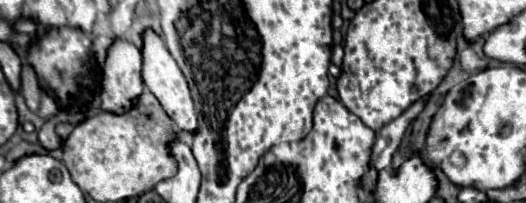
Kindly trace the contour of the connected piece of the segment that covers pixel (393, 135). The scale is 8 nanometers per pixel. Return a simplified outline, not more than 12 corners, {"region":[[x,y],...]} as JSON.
{"region":[[428,97],[410,105],[398,119],[378,131],[372,165],[386,169],[408,125]]}

